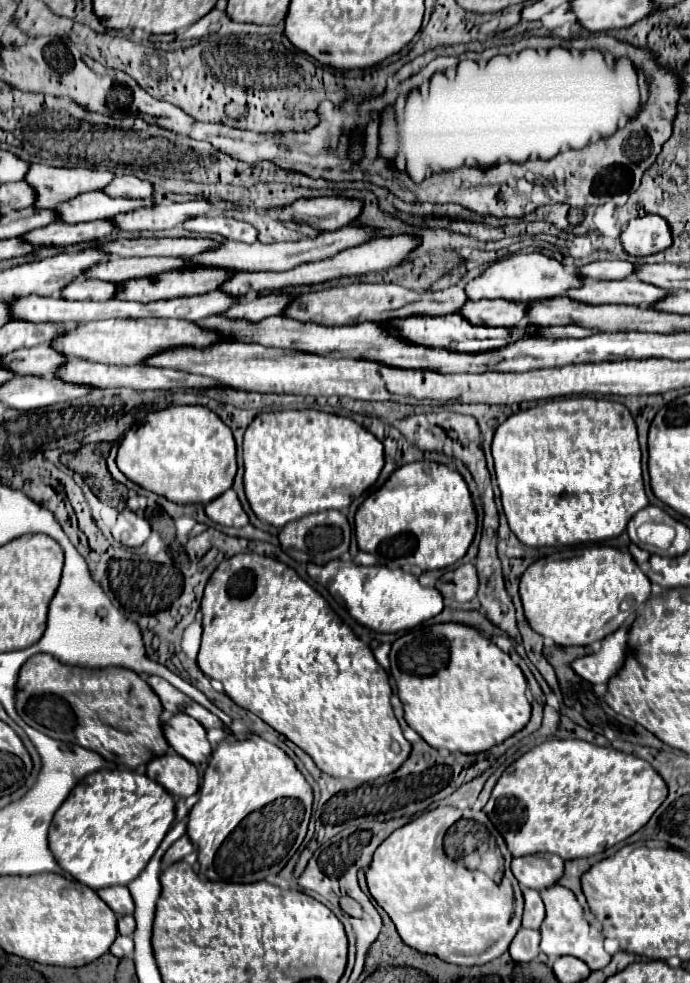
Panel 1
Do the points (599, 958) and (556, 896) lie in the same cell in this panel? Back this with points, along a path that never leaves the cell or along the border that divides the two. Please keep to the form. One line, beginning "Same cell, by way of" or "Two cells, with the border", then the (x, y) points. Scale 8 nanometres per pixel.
Same cell, by way of (594, 946), (589, 941)

